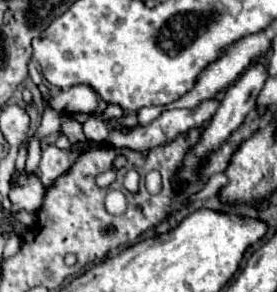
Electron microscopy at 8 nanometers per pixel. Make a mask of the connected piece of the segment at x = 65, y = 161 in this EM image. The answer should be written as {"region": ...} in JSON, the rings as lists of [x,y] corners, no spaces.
{"region":[[[56,145],[46,147],[42,151],[42,161],[40,161],[42,185],[46,185],[46,189],[48,189],[58,177],[62,177],[62,173],[66,173],[66,169],[70,169],[70,165],[74,165],[74,157],[78,157],[78,155],[66,153],[66,151],[58,149]]]}

